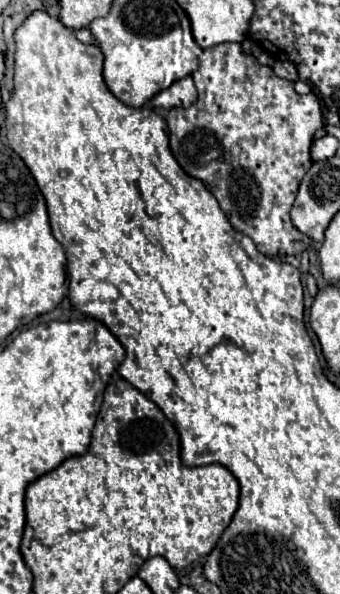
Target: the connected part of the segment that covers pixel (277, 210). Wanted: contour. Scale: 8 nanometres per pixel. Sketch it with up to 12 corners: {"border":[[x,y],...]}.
{"border":[[204,49],[166,117],[178,165],[268,257],[324,127],[316,93]]}

